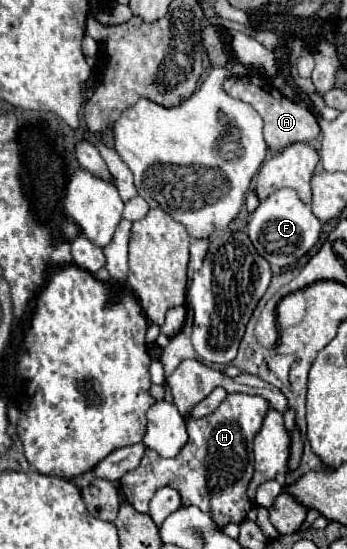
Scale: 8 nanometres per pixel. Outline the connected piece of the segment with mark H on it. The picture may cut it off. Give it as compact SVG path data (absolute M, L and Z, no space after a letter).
M231 393L211 415L201 419L189 417L189 441L177 457L163 459L153 449L147 449L139 467L121 477L121 489L129 503L139 513L149 513L149 501L155 491L169 485L181 495L181 507L195 505L201 511L209 511L217 527L241 523L251 509L247 485L253 477L253 437L261 429L267 409L269 403L257 395Z

